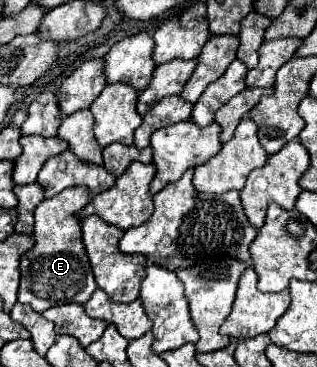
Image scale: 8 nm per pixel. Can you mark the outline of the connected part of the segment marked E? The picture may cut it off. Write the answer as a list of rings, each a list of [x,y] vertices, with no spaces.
[[[84,186],[66,188],[60,194],[46,198],[36,210],[34,226],[34,248],[20,258],[20,288],[18,302],[32,306],[36,312],[44,312],[58,304],[78,302],[84,304],[98,288],[88,264],[88,256],[82,244],[80,220],[74,216],[80,208],[90,202],[90,194]]]

